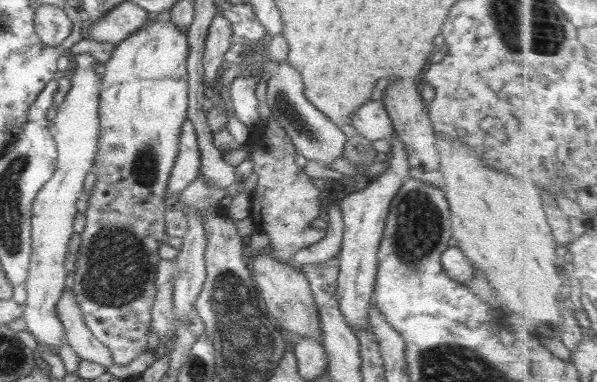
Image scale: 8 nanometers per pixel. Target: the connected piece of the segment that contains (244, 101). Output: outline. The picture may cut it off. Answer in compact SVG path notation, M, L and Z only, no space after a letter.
M237 77L232 81L230 89L235 116L241 123L249 127L262 121L257 110L255 87L256 80L243 80L241 77Z

